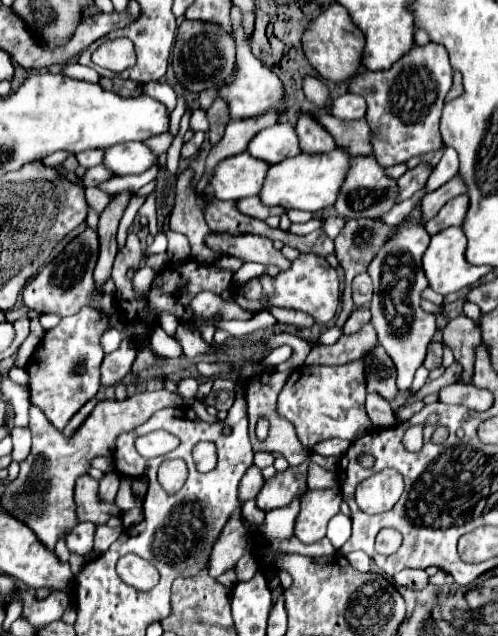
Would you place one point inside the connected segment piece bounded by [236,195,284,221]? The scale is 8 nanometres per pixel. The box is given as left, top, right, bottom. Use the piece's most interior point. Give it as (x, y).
(252, 206)

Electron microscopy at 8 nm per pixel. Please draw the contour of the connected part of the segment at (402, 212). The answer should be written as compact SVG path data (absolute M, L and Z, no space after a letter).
M422 191L420 193L416 193L412 199L408 199L408 201L402 201L402 203L398 203L398 205L394 205L386 215L380 215L380 217L376 217L378 221L386 221L386 223L390 223L390 225L396 225L396 223L400 223L410 211L412 211L412 205L414 205L414 201L418 201L422 197Z

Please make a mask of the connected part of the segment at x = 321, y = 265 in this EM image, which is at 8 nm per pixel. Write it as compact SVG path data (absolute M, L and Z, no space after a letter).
M300 255L288 271L282 271L276 277L260 275L258 279L252 279L236 297L236 303L250 311L262 311L264 303L272 303L276 307L288 307L296 311L304 311L314 316L318 325L328 323L338 309L340 293L338 293L338 275L336 269L328 265L324 257L318 255Z

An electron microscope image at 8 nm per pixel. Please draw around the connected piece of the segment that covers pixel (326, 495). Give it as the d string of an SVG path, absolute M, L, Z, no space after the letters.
M338 487L334 489L308 489L300 497L300 513L296 517L294 535L302 543L316 543L326 535L326 525L340 511L342 493Z

